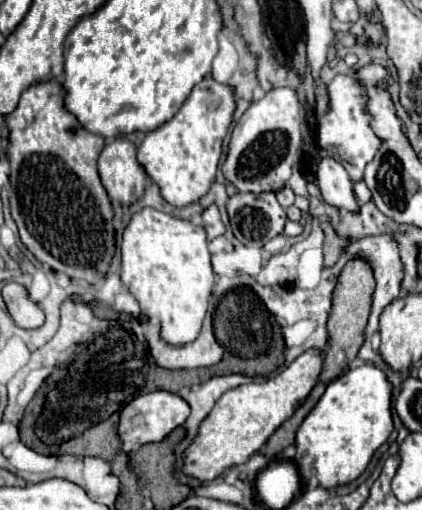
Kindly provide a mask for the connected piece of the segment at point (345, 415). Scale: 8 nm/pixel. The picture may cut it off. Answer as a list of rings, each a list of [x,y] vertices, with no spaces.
[[[364,362],[328,384],[320,402],[296,432],[294,462],[302,478],[306,478],[306,470],[310,470],[320,486],[330,490],[356,480],[392,430],[392,382],[376,364]]]

